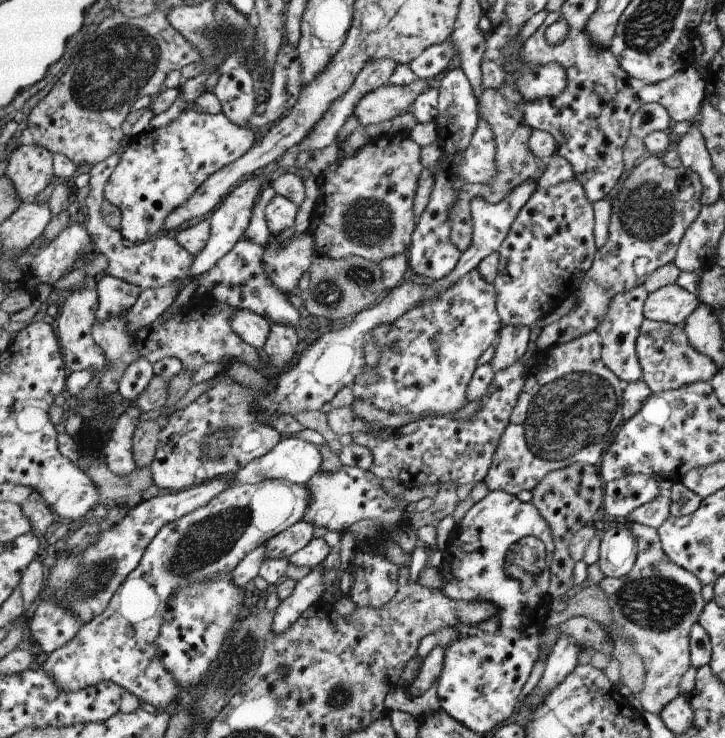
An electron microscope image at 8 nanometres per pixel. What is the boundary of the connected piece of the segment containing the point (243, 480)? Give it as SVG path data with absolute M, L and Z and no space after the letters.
M282 437L281 442L261 458L241 468L235 474L235 482L241 484L257 484L267 479L283 479L295 484L307 484L321 470L323 454L319 446L303 440L303 438Z

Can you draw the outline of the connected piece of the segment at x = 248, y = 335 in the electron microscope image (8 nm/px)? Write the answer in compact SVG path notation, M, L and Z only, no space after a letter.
M237 309L231 326L253 348L264 348L271 330L271 321L249 309Z

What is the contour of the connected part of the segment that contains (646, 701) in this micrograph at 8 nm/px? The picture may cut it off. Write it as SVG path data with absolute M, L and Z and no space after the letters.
M629 522L631 536L635 539L637 547L633 568L621 576L621 578L606 577L600 583L603 592L609 598L611 604L611 616L615 626L621 628L621 634L625 634L625 640L631 642L633 652L641 658L645 666L645 677L643 677L643 688L635 695L643 710L651 714L659 715L663 706L670 703L679 695L679 680L681 675L689 668L688 634L696 622L704 602L701 598L699 580L688 570L683 570L679 565L671 561L662 550L661 541L655 528Z

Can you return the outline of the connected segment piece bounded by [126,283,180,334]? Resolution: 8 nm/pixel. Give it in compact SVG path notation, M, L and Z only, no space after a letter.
M179 283L169 284L157 290L142 291L137 304L126 312L129 332L135 334L141 328L147 328L159 320L159 317L163 316L171 308L171 304L177 300L179 293Z

